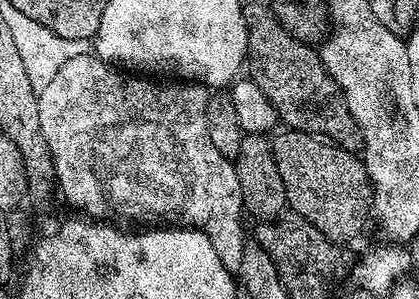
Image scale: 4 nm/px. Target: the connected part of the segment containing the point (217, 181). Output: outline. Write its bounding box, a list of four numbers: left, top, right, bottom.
[37,53,245,275]

